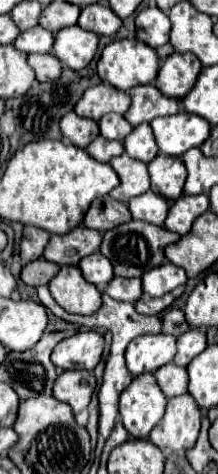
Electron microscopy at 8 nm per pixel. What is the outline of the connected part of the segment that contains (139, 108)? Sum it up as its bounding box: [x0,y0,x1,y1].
[125,86,179,126]

